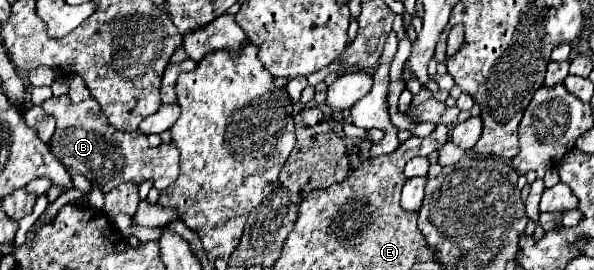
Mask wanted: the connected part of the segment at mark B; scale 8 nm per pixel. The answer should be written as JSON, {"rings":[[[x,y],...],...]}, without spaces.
{"rings":[[[66,95],[52,97],[42,103],[42,109],[56,117],[56,133],[52,137],[52,153],[66,167],[76,169],[86,175],[86,179],[96,185],[102,193],[112,191],[120,183],[142,183],[144,179],[152,179],[156,189],[170,187],[180,175],[180,153],[172,143],[162,143],[158,147],[148,147],[146,135],[134,131],[124,133],[112,129],[108,119],[104,117],[98,101],[86,99],[82,103],[72,103]]]}

